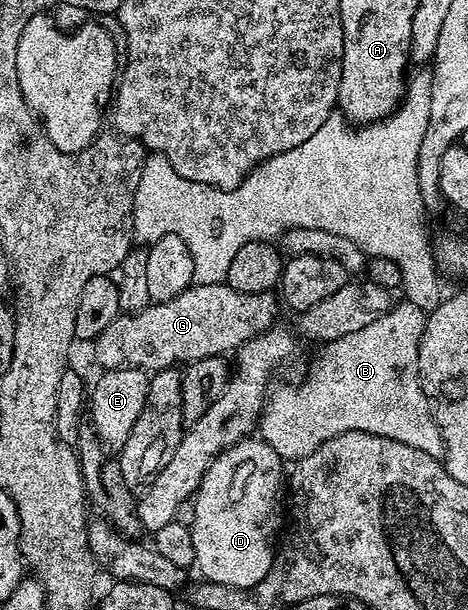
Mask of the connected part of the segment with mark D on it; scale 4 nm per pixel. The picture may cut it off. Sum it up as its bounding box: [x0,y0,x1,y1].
[192,438,283,588]

